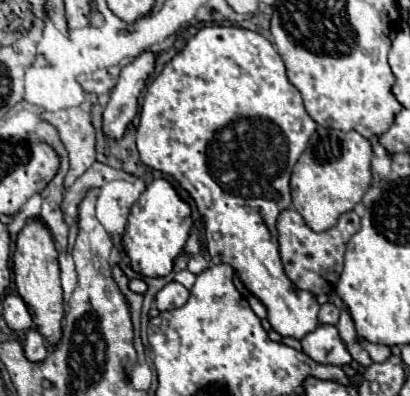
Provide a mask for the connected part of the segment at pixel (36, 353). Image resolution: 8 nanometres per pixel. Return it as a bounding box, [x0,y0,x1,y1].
[23,327,47,361]

